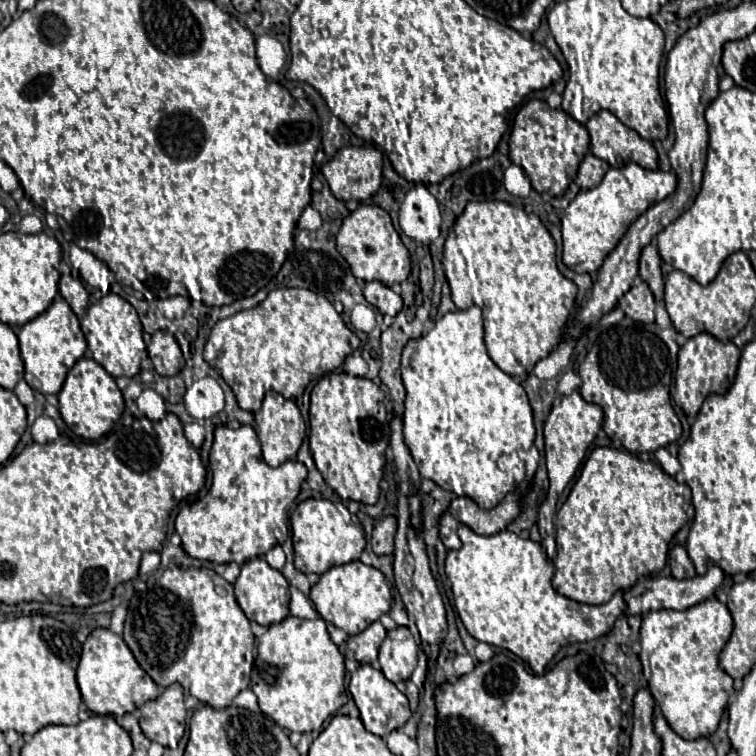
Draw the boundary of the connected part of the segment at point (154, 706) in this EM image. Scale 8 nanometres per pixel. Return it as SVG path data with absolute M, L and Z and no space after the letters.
M180 684L168 686L156 700L140 708L140 728L146 738L176 748L186 730L186 708Z

